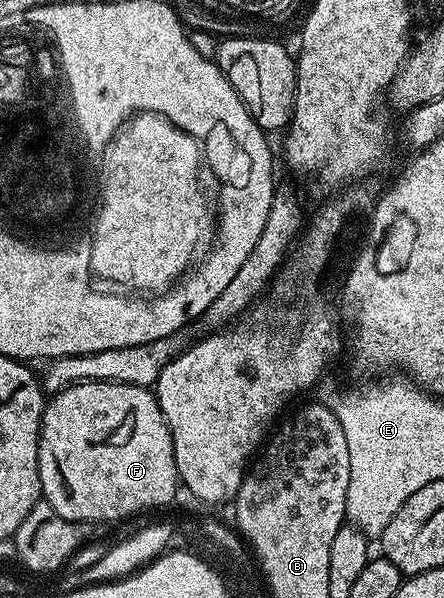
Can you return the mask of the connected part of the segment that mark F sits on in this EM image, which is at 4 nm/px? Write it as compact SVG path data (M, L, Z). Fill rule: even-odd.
M89 381L79 385L69 385L66 389L53 394L46 402L46 410L42 416L42 426L38 436L38 474L42 484L41 496L60 515L69 521L118 521L121 517L130 517L141 509L158 509L161 505L170 505L180 486L178 468L172 447L172 435L168 423L158 406L158 398L150 389L136 387L128 383L112 383L111 381Z

